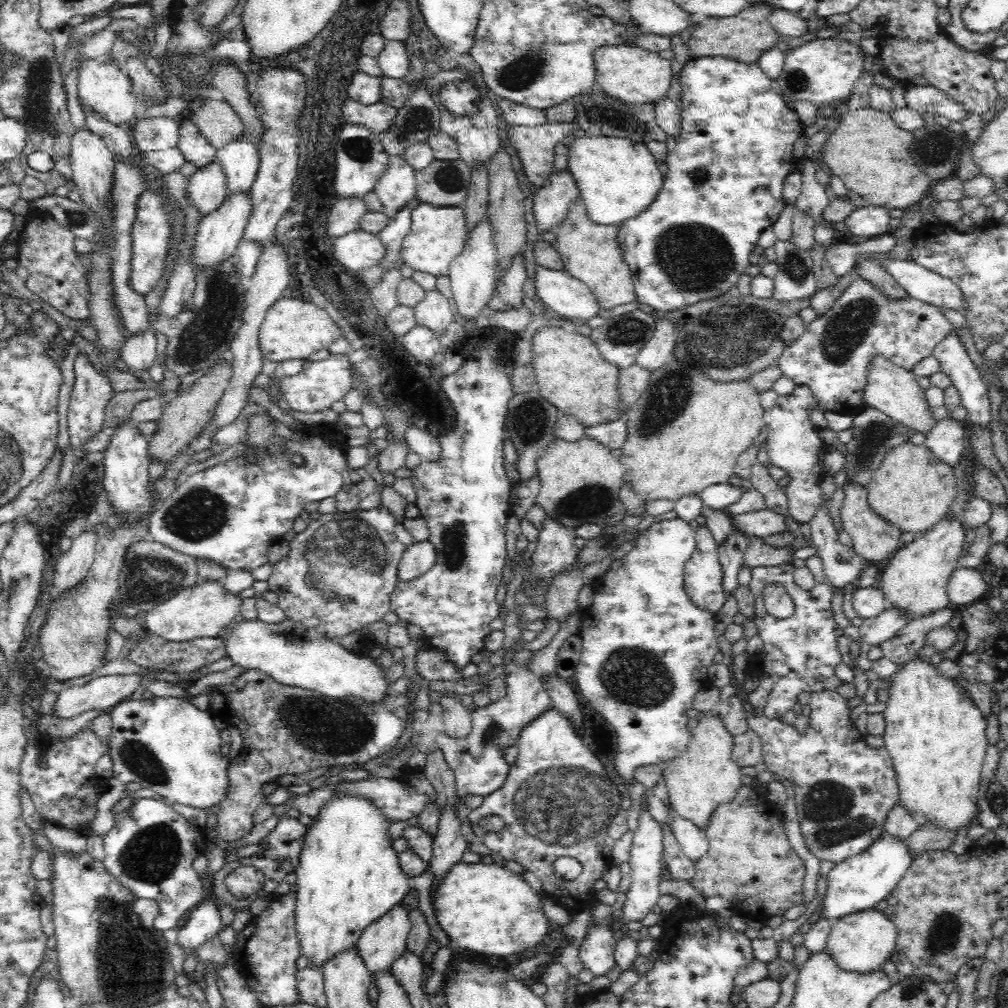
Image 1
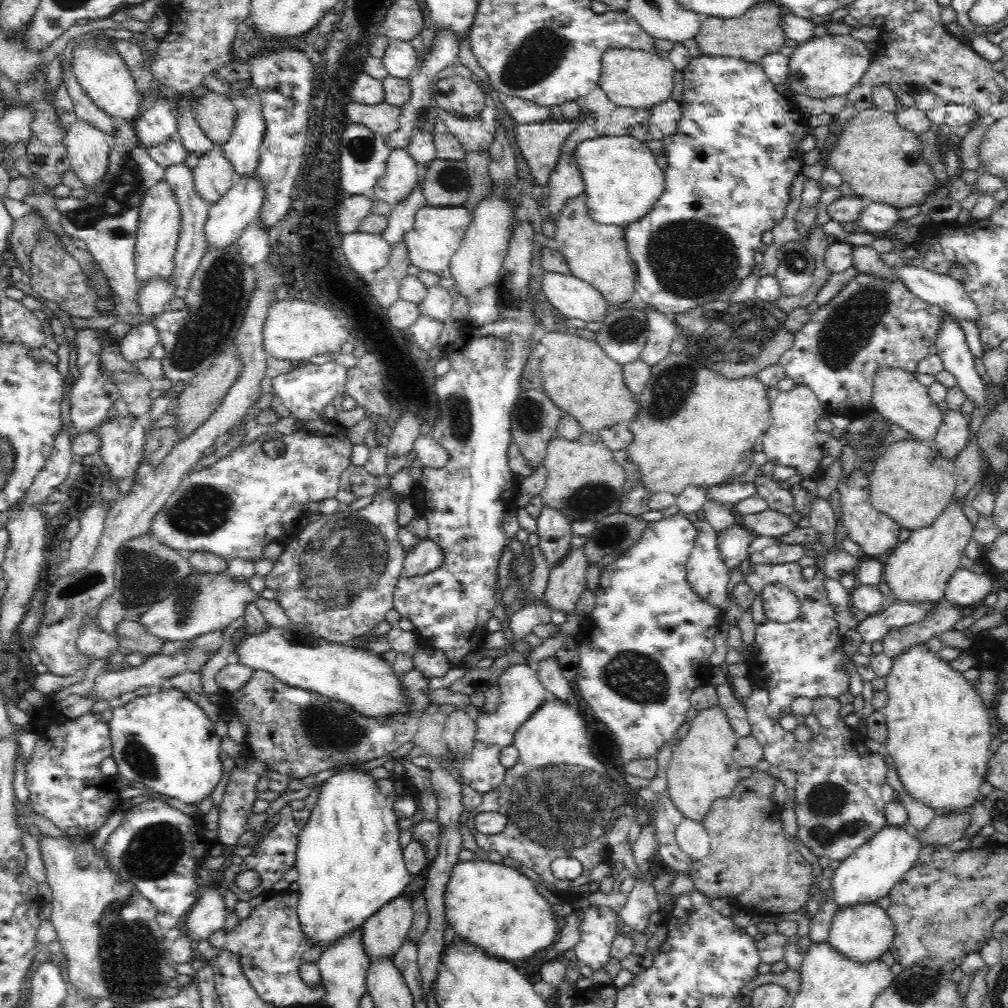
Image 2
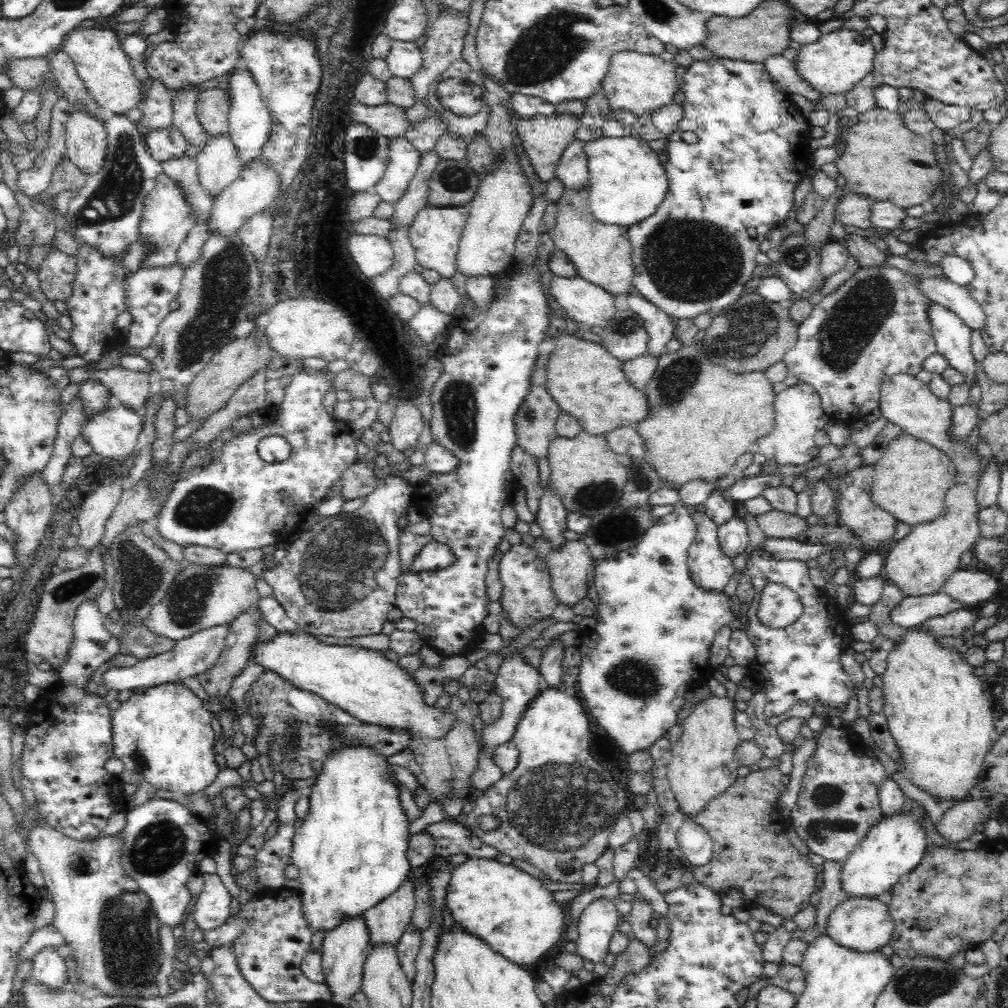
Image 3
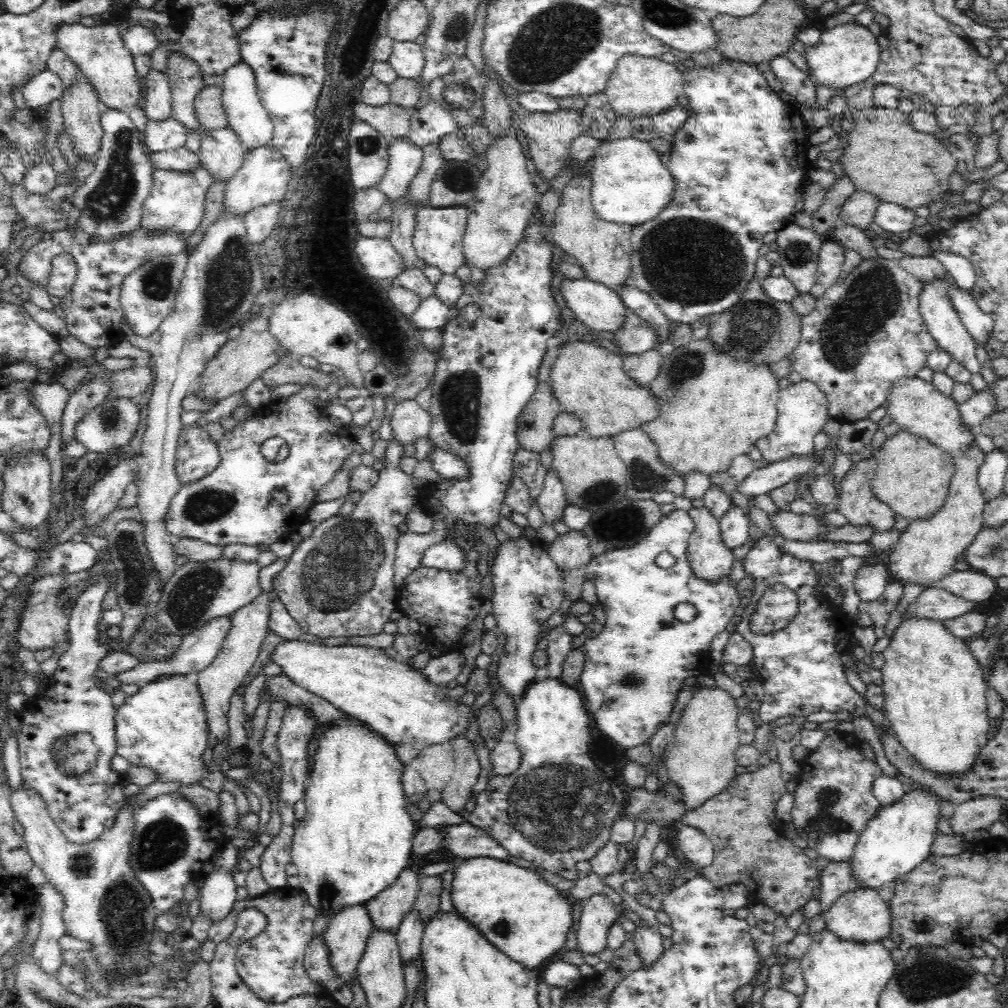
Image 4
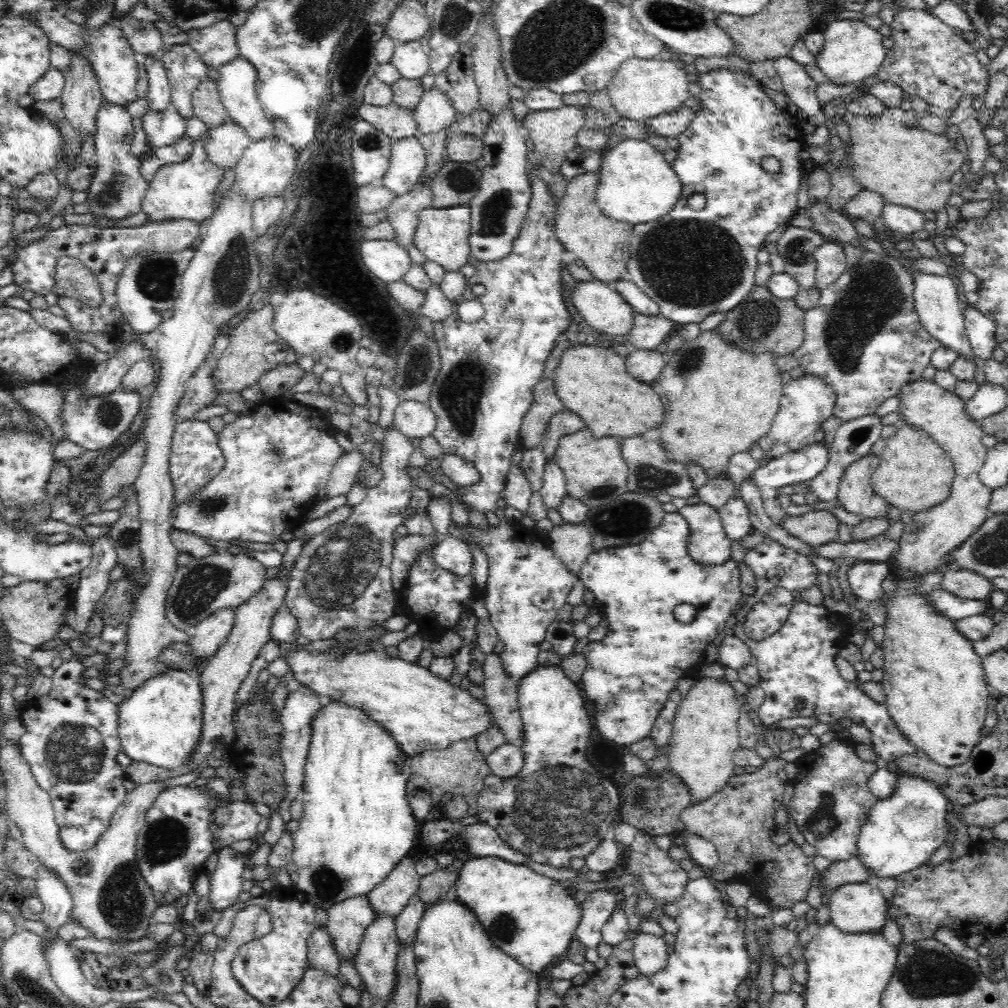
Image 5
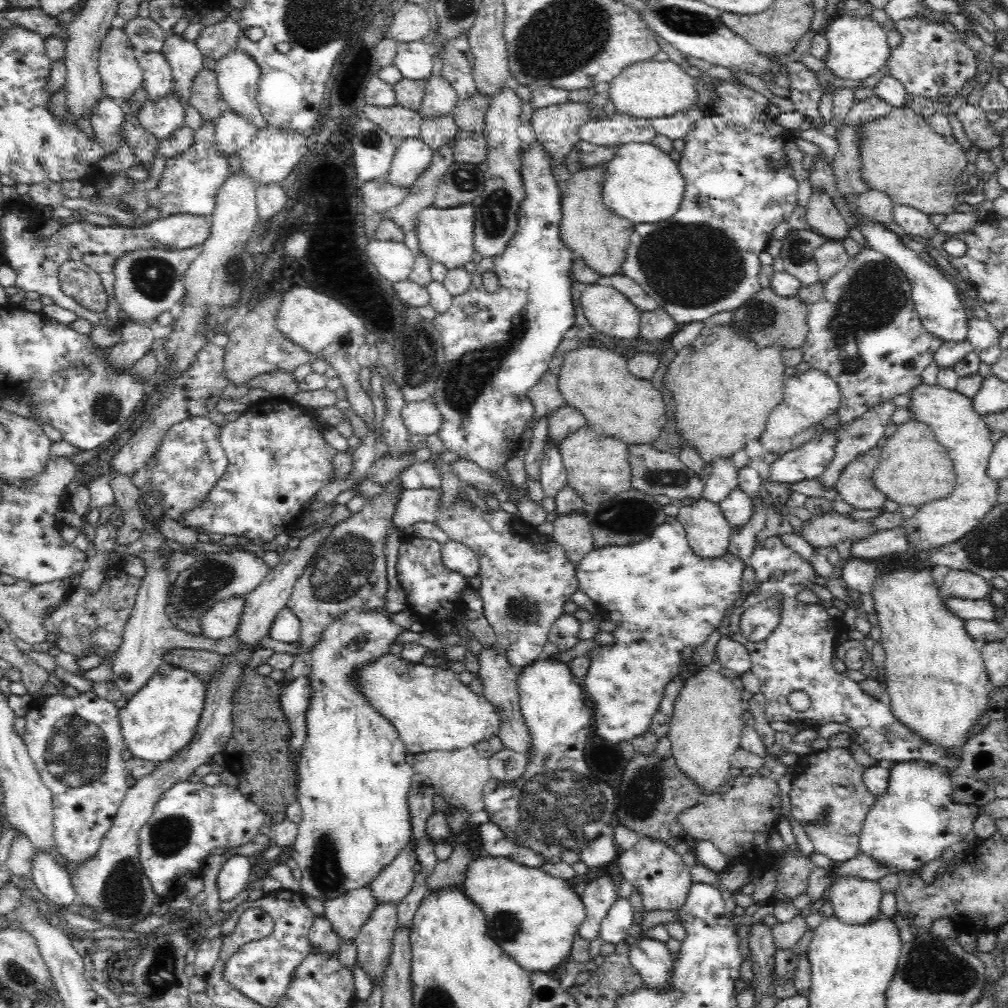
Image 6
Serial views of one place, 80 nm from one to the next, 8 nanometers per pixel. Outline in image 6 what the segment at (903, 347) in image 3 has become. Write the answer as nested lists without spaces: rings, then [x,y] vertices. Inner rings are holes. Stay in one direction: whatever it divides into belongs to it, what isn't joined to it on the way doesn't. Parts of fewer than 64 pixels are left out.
[[[863,247],[860,253],[850,258],[846,267],[824,284],[823,297],[809,305],[809,331],[801,346],[803,360],[810,368],[828,374],[837,382],[841,392],[837,413],[842,426],[860,418],[883,401],[917,387],[921,382],[922,371],[935,360],[934,354],[943,343],[941,338],[928,332],[921,323],[911,299],[910,283],[903,271],[870,247]]]

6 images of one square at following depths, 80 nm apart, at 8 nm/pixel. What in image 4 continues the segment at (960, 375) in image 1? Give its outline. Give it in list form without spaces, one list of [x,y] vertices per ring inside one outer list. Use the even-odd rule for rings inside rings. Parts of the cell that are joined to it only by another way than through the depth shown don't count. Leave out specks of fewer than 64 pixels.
[[[946,278],[930,280],[930,282],[923,282],[922,280],[919,295],[920,317],[922,317],[922,322],[926,325],[930,335],[934,337],[940,349],[950,353],[953,360],[961,362],[970,372],[980,373],[981,363],[976,359],[976,345],[974,345],[971,334],[966,330],[948,296],[949,288],[953,285],[951,280]]]

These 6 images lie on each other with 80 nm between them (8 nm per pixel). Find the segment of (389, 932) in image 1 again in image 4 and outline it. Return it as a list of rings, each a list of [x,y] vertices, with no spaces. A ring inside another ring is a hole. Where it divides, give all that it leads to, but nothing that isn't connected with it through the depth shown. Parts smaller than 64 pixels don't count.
[[[409,865],[400,870],[396,882],[382,893],[366,902],[373,928],[395,934],[408,909],[414,904],[419,892],[421,875],[412,871]]]

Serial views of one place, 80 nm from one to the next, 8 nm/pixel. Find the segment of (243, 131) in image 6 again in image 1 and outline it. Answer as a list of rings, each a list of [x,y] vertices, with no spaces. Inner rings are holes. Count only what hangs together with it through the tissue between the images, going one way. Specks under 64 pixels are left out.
[[[213,159],[206,167],[196,170],[189,178],[188,197],[196,203],[203,216],[214,213],[228,196],[228,182],[220,167],[220,161]]]

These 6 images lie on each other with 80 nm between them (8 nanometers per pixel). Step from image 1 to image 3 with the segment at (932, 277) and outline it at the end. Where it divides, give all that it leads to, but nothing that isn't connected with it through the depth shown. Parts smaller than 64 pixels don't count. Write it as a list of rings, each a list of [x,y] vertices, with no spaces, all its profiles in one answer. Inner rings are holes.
[[[946,277],[916,279],[926,298],[955,312],[971,331],[983,331],[985,312],[967,287],[960,286]]]

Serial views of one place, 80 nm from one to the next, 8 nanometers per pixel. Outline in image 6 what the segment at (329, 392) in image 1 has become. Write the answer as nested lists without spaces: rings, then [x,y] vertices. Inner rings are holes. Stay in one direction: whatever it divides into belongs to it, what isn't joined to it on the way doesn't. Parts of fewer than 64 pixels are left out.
[[[292,403],[274,404],[268,414],[244,412],[238,420],[222,426],[219,441],[229,460],[227,469],[207,497],[180,518],[180,523],[185,527],[196,526],[194,530],[199,532],[271,541],[278,534],[291,531],[308,500],[330,483],[330,462],[337,450],[322,440],[322,434],[314,428],[314,420],[306,418],[306,414],[296,414]]]

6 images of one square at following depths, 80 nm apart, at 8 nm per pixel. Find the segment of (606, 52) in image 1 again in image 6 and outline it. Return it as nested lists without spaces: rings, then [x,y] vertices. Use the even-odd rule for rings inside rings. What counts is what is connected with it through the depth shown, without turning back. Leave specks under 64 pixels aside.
[[[667,59],[663,62],[644,61],[624,67],[607,85],[610,98],[618,113],[628,114],[628,117],[640,119],[663,118],[674,116],[677,112],[688,112],[698,108],[698,93],[696,80],[692,78],[683,66]]]

